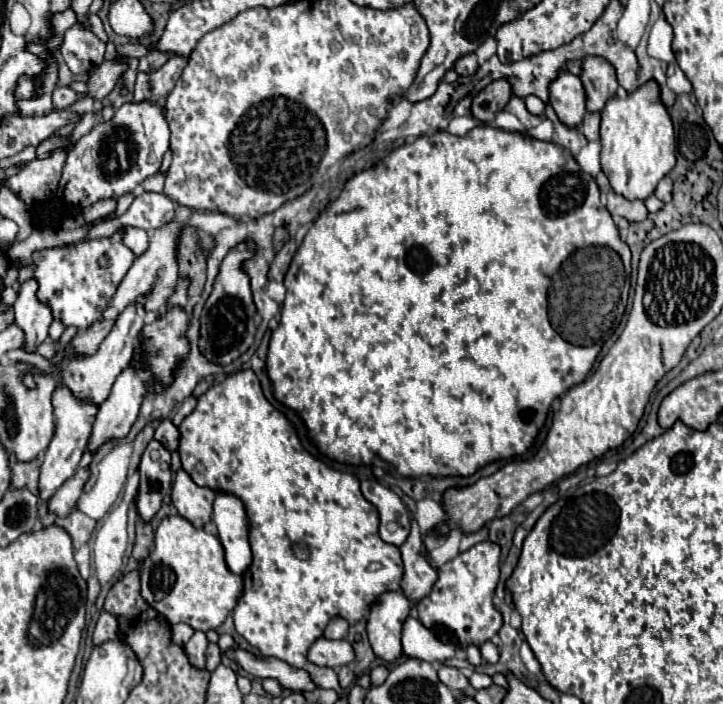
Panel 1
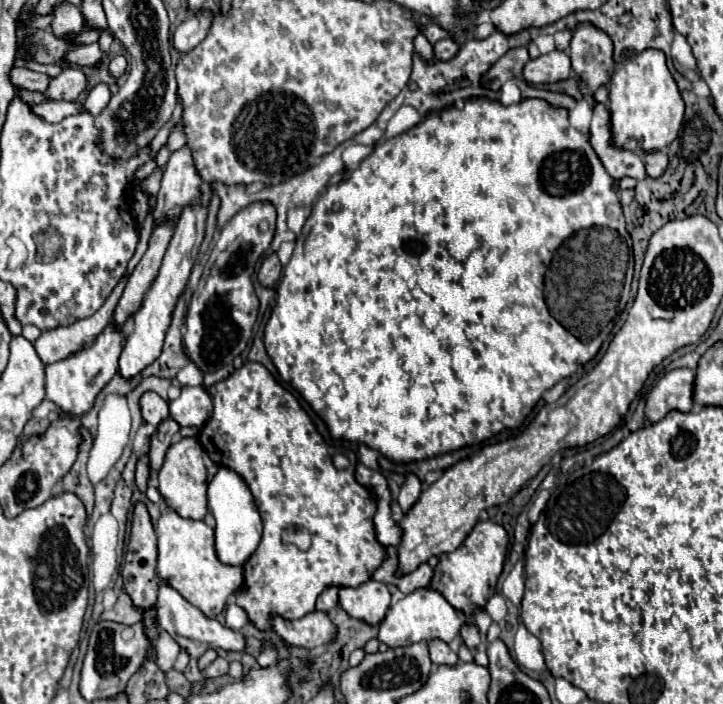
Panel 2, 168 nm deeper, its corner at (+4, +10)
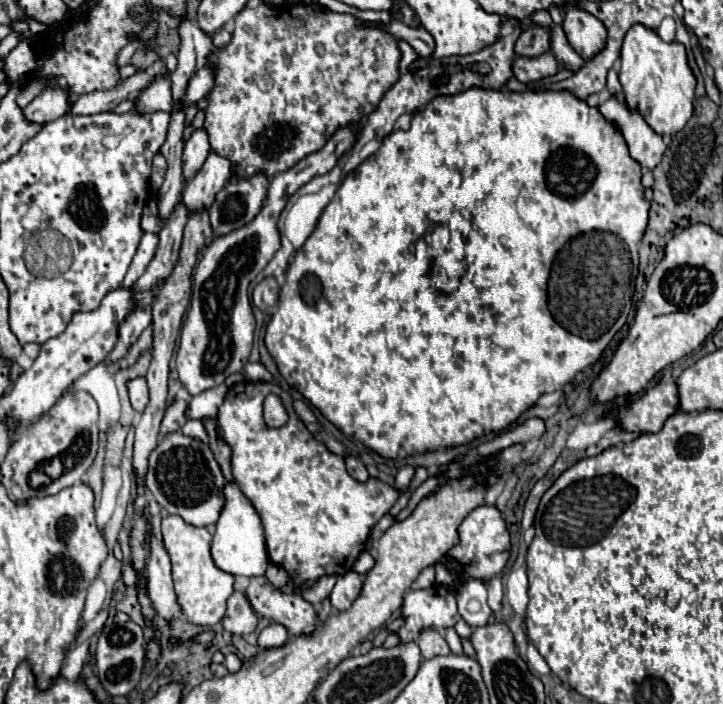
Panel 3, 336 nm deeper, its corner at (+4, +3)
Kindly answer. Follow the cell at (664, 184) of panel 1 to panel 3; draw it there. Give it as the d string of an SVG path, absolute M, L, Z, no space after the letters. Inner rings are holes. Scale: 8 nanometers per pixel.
M610 97L598 109L608 121L616 121L622 127L622 135L628 143L630 157L638 161L642 169L652 171L662 161L664 151L666 151L664 139L660 139L660 135L656 135L644 123L644 119L640 119L640 115L632 115L632 111L624 107L620 97Z

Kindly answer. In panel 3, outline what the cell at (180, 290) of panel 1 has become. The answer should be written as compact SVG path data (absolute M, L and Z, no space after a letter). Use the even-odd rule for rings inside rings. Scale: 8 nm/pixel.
M208 155L204 167L196 173L194 179L186 183L184 189L184 205L188 213L200 213L204 209L210 209L216 195L224 189L228 183L228 177L232 173L232 165L228 159L218 157L218 155Z

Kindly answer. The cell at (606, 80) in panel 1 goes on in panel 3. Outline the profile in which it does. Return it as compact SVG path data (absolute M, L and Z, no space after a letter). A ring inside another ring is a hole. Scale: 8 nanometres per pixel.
M566 5L566 19L562 25L570 45L584 59L590 61L606 47L606 27L576 5Z

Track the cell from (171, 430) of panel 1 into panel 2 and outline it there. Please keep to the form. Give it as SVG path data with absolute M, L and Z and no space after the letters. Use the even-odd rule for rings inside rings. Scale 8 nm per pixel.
M148 390L142 394L140 398L140 410L142 410L142 418L144 422L152 424L152 426L158 426L164 418L168 418L168 402L162 400L156 392Z

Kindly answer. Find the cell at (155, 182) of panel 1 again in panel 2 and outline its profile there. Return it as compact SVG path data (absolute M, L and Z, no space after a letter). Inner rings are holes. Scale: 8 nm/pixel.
M178 122L176 128L174 128L174 132L170 134L170 138L168 138L166 144L168 144L170 152L174 152L174 150L186 146L186 142L188 142L188 138L186 138L186 134L184 134L184 126L182 126L182 122Z

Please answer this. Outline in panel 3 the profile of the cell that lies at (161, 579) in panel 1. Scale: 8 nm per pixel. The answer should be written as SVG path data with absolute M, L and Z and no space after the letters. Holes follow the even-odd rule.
M168 515L162 519L162 537L172 561L172 579L182 613L196 625L216 625L224 617L226 599L234 591L234 575L214 565L210 555L212 535L204 527L194 527L178 515Z

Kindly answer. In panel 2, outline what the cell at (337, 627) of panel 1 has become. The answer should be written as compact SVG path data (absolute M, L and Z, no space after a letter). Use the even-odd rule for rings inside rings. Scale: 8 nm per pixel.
M328 586L316 600L316 608L322 612L334 610L336 604L338 604L338 588L336 586Z

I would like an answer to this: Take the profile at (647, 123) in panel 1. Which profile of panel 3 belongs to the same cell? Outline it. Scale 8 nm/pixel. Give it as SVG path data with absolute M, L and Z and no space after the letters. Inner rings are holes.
M642 25L632 27L622 45L620 83L624 103L630 111L638 111L650 129L662 137L672 137L682 131L692 117L694 85L696 79L686 63L686 51L680 43L664 43L656 31L648 31Z

